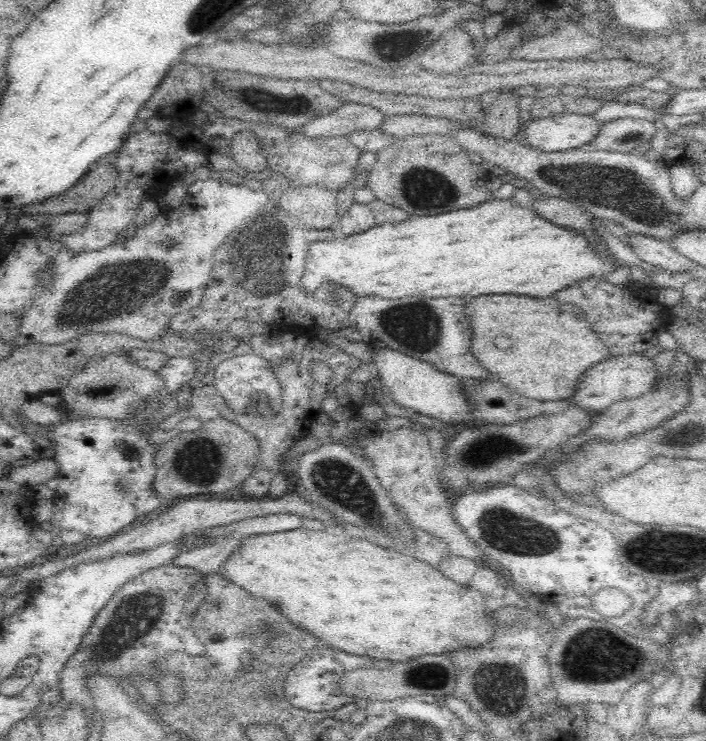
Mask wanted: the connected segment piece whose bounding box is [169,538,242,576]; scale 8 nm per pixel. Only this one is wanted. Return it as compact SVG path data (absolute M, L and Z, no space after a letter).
M224 538L211 545L203 545L181 552L169 564L174 567L192 568L202 576L219 573L222 566L226 564L226 560L230 558L229 556L238 550L241 544L241 538L236 540Z

